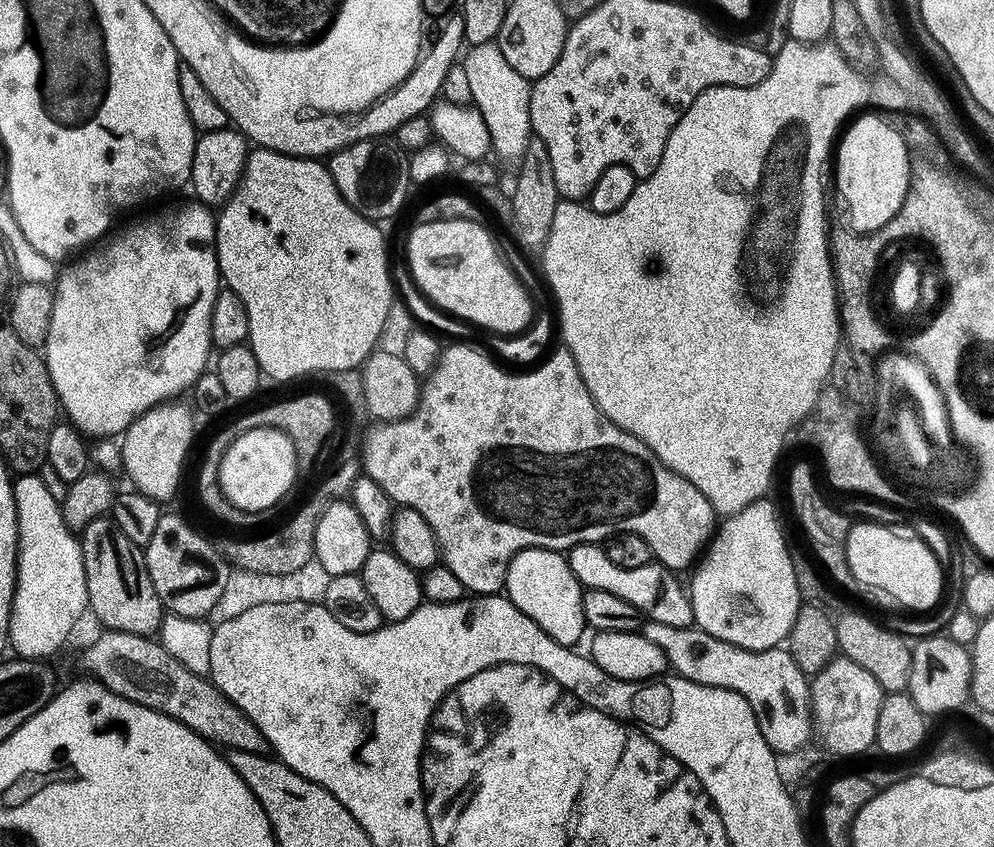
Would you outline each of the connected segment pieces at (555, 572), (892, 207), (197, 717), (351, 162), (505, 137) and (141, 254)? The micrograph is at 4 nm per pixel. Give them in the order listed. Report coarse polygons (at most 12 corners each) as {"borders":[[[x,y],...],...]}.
{"borders":[[[527,548],[503,591],[547,636],[576,646],[585,589],[567,559]],[[879,115],[834,152],[836,188],[859,233],[898,214],[910,149]],[[109,628],[82,666],[114,694],[223,749],[265,735],[159,639]],[[375,136],[326,163],[344,201],[367,220],[408,200],[409,153]],[[495,41],[462,63],[491,151],[519,163],[532,139],[531,81]],[[199,202],[54,281],[63,415],[119,437],[209,367],[222,284]]]}

